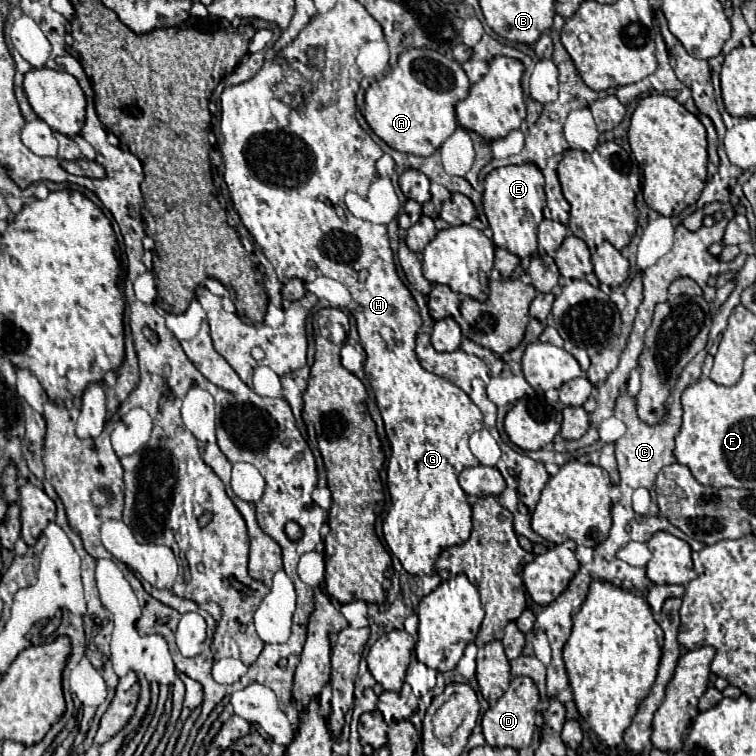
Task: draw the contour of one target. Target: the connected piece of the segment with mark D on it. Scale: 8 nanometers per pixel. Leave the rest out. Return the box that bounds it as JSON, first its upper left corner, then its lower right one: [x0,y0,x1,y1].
[481,677,539,749]

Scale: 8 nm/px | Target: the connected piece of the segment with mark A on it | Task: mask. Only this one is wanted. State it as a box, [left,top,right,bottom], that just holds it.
[363,49,469,157]

